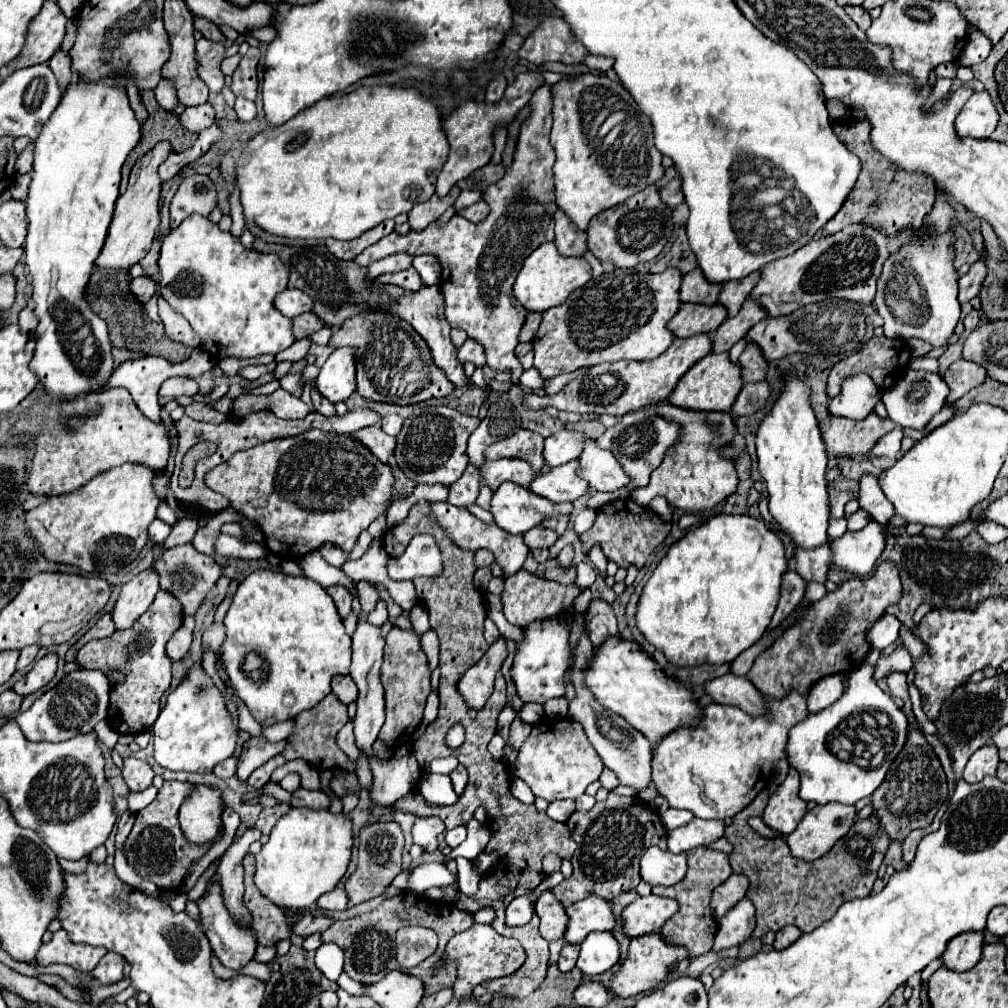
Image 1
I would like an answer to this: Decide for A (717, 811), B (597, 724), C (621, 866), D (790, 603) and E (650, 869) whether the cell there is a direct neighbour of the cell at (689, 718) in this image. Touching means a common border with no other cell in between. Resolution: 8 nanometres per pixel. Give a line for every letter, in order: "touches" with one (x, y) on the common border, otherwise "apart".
A: touches (678, 727)
B: touches (609, 708)
C: apart
D: apart
E: apart

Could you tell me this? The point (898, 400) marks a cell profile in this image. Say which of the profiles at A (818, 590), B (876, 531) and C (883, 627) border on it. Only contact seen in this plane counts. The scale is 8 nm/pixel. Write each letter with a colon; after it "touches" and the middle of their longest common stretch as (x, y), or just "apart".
A: apart
B: apart
C: apart

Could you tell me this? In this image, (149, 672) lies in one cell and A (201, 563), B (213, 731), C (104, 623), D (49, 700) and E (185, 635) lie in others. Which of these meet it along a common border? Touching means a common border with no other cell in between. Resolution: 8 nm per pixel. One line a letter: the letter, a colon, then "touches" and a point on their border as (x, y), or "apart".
A: touches (176, 598)
B: touches (156, 718)
C: touches (93, 640)
D: touches (94, 669)
E: touches (170, 638)

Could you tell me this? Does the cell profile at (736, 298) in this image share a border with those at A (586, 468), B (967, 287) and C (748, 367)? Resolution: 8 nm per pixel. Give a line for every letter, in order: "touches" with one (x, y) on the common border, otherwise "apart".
A: apart
B: apart
C: apart

